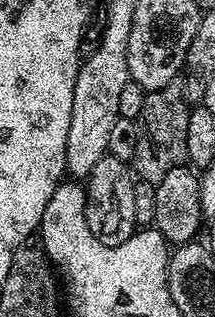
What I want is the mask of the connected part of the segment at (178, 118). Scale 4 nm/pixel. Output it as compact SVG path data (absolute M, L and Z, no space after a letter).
M172 82L164 89L146 92L144 105L137 117L142 128L140 141L136 141L136 153L132 160L132 171L143 183L157 185L172 169L183 166L188 160L188 117L191 104L182 94L181 86Z

